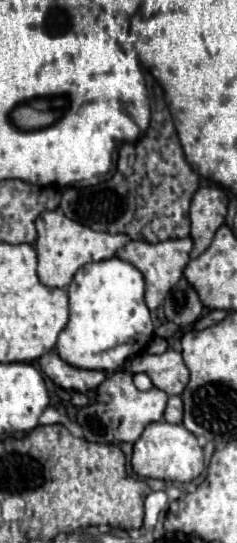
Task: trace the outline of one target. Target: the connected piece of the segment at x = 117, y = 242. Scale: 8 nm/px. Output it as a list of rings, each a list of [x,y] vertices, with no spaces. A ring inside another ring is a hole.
[[[46,210],[36,220],[36,252],[38,252],[38,278],[44,286],[50,288],[66,288],[78,268],[90,262],[108,260],[122,248],[130,238],[122,234],[108,234],[108,232],[94,232],[70,218],[66,218],[60,210]]]

